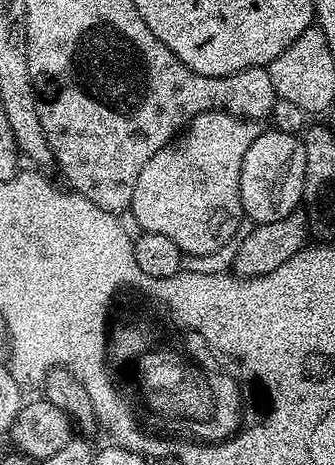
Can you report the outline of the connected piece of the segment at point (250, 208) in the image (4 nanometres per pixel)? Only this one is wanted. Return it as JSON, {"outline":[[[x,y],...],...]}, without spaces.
{"outline":[[[274,130],[260,131],[257,142],[253,142],[245,153],[245,162],[241,162],[241,206],[244,217],[255,224],[285,218],[285,214],[300,207],[304,182],[305,150],[302,139]]]}

